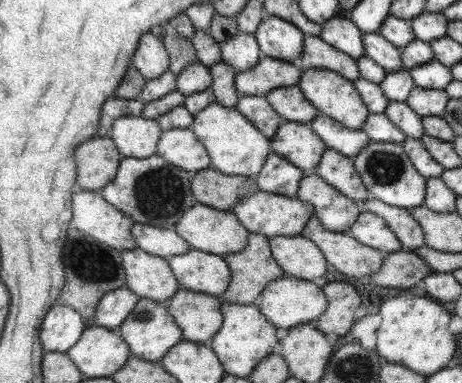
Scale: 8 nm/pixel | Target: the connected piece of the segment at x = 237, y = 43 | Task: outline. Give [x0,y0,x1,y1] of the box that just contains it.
[219,31,260,71]

